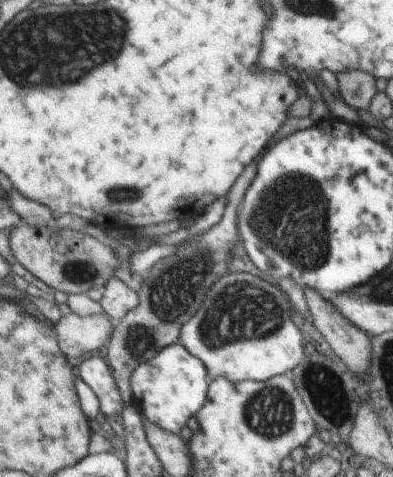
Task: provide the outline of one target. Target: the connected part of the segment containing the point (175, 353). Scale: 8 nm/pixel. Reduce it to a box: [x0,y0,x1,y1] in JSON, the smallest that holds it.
[129,343,208,435]

